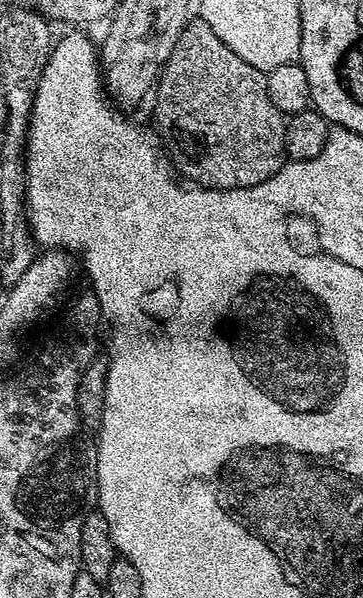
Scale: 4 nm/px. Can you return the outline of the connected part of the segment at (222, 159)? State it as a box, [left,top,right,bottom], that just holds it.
[155,20,287,190]

